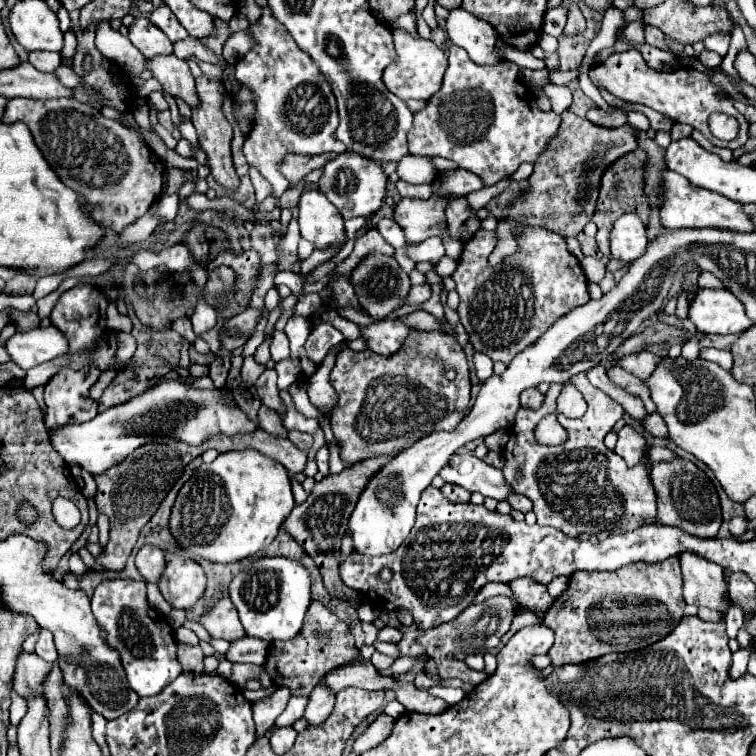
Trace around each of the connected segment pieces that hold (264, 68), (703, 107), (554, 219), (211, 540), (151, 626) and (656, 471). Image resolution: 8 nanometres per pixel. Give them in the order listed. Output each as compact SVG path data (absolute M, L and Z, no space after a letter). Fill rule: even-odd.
M265 6L257 24L251 24L247 34L253 38L253 48L235 64L235 80L249 88L255 102L253 130L245 140L243 152L251 166L255 166L275 190L275 196L265 198L253 206L253 212L271 212L277 198L287 190L289 182L279 172L279 166L287 154L319 156L325 152L341 154L345 144L335 138L339 126L337 106L325 76L317 72L317 66L305 52L301 52L291 38L289 30L273 16Z
M627 50L627 52L621 52L621 54L611 54L607 60L593 66L589 70L589 78L597 88L605 88L609 94L613 94L619 100L633 102L633 104L645 104L645 106L653 108L655 112L661 112L663 116L671 118L673 122L693 126L705 138L709 138L709 142L713 142L715 146L725 146L729 150L737 150L747 142L749 122L743 118L743 114L733 106L733 102L727 96L721 96L721 92L723 92L721 86L713 84L707 74L701 74L693 68L687 68L687 70L679 68L679 70L673 70L673 72L655 72L647 66L641 52ZM713 112L725 112L725 114L735 116L739 120L741 128L739 128L739 136L735 140L723 142L723 140L719 140L711 134L711 130L707 126L707 120Z
M573 112L561 114L561 126L557 140L549 144L549 152L535 164L529 184L511 202L505 220L521 222L529 226L543 226L557 232L563 238L577 236L595 214L601 176L621 156L637 148L637 134L631 124L619 128L603 128L591 124L587 118L579 118Z
M243 450L243 452L227 452L219 454L211 464L203 464L193 476L185 482L185 486L179 490L179 496L175 500L173 512L171 512L171 532L173 536L189 550L191 556L203 556L211 562L239 562L263 548L267 548L279 534L279 528L283 520L293 510L295 500L291 492L291 478L287 468L263 456L257 450Z
M129 578L103 580L91 598L91 606L97 622L107 634L109 644L113 644L113 648L117 648L121 654L131 688L139 696L155 696L167 684L171 684L183 670L177 662L173 630L153 608L149 608L145 586L145 582Z
M675 458L651 466L651 482L657 494L657 522L677 526L695 536L717 536L721 528L721 506L713 482L693 462Z

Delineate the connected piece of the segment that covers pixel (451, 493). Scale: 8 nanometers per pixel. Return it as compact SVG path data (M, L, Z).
M445 484L443 492L445 492L445 498L449 498L453 502L469 502L469 498L471 498L471 492L457 484Z

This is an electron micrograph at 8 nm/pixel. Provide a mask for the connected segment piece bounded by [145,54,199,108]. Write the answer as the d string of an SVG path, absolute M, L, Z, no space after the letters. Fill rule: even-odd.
M175 54L155 56L151 60L145 60L145 68L151 70L153 78L157 78L159 84L175 98L181 96L191 108L199 104L197 92L195 92L195 80L185 60L179 60Z

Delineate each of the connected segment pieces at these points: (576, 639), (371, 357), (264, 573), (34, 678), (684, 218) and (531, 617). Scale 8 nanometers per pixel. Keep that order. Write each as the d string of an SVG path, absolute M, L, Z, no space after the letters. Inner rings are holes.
M669 558L663 562L647 564L647 562L635 562L629 566L623 566L615 572L575 572L569 580L569 588L553 602L553 606L545 614L545 626L555 632L555 644L547 652L551 658L553 666L563 666L563 664L583 664L595 658L601 658L609 652L631 652L631 650L641 650L645 646L655 644L657 640L663 640L683 618L683 576L681 576L681 566L679 558ZM625 600L639 602L643 600L645 606L645 622L641 624L625 624L627 622L627 604Z
M413 330L411 340L417 340L419 344L409 350L403 348L397 356L391 358L377 356L375 352L369 350L353 352L345 348L339 352L335 368L331 370L331 386L339 394L339 402L331 412L331 430L335 438L341 442L341 460L345 464L351 466L357 460L367 460L369 456L405 450L419 438L427 436L429 432L457 428L457 424L465 418L471 382L469 382L469 364L459 342L445 332L421 332L421 330ZM439 362L443 362L443 368L453 368L457 372L455 380L447 380L443 376Z
M259 556L245 566L229 584L229 598L239 610L239 618L249 636L265 642L291 640L301 630L311 604L311 574L295 560L283 556Z
M21 652L19 660L17 660L15 678L13 678L15 692L23 700L29 700L31 696L37 696L37 692L43 692L45 678L51 670L53 670L53 664L41 660L37 654Z
M663 172L663 188L661 188L661 220L667 228L721 228L721 230L733 230L733 232L753 232L753 222L745 214L743 206L721 196L715 192L709 192L705 188L697 188L685 176L677 172Z
M529 610L529 612L523 612L523 614L517 614L515 616L515 620L513 620L513 624L511 624L511 628L507 634L501 638L501 640L509 640L514 634L517 634L521 628L525 628L525 626L533 626L533 624L543 624L543 620L539 620L537 616L535 616L537 612L533 610Z

